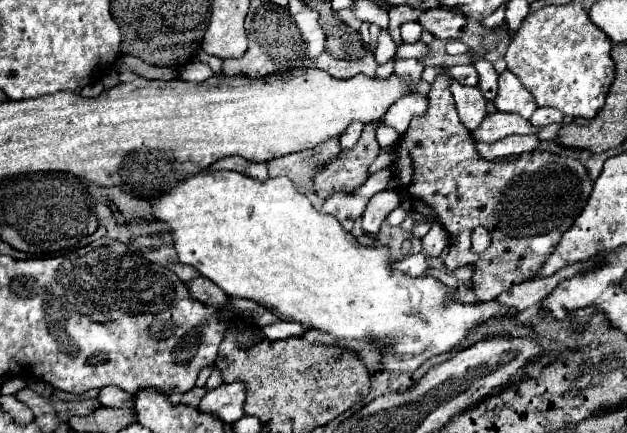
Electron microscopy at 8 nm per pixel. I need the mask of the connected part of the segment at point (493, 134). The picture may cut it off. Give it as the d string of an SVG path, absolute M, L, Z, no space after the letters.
M494 111L494 113L488 113L486 119L480 123L480 127L472 131L472 139L482 141L482 143L496 143L508 135L536 135L540 141L548 141L556 137L560 127L562 127L560 123L534 127L528 119L520 115Z

